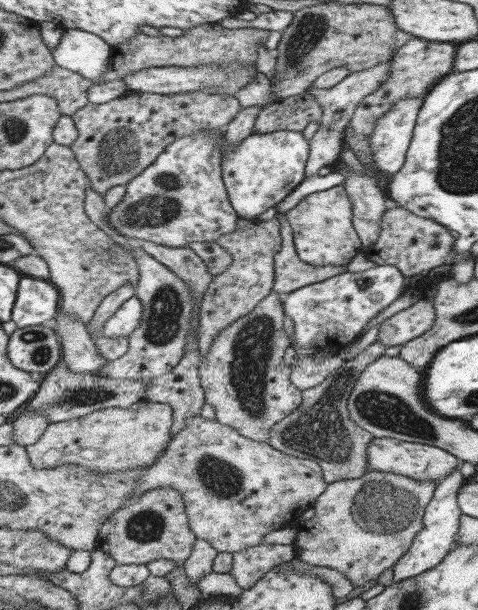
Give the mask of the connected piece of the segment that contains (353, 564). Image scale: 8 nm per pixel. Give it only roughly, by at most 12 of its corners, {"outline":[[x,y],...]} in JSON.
{"outline":[[376,470],[327,484],[295,558],[352,587],[410,547],[436,482]]}

